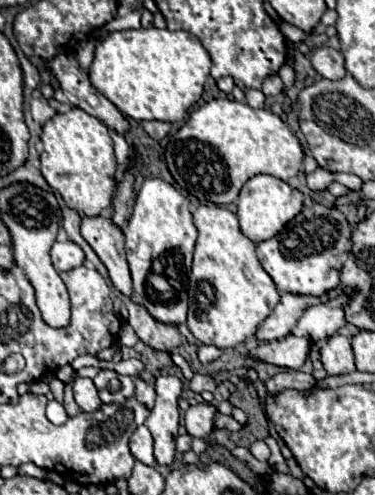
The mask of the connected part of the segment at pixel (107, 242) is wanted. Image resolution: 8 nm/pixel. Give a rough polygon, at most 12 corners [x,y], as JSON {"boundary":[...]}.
{"boundary":[[81,217],[81,235],[113,285],[133,295],[125,235],[113,221]]}

